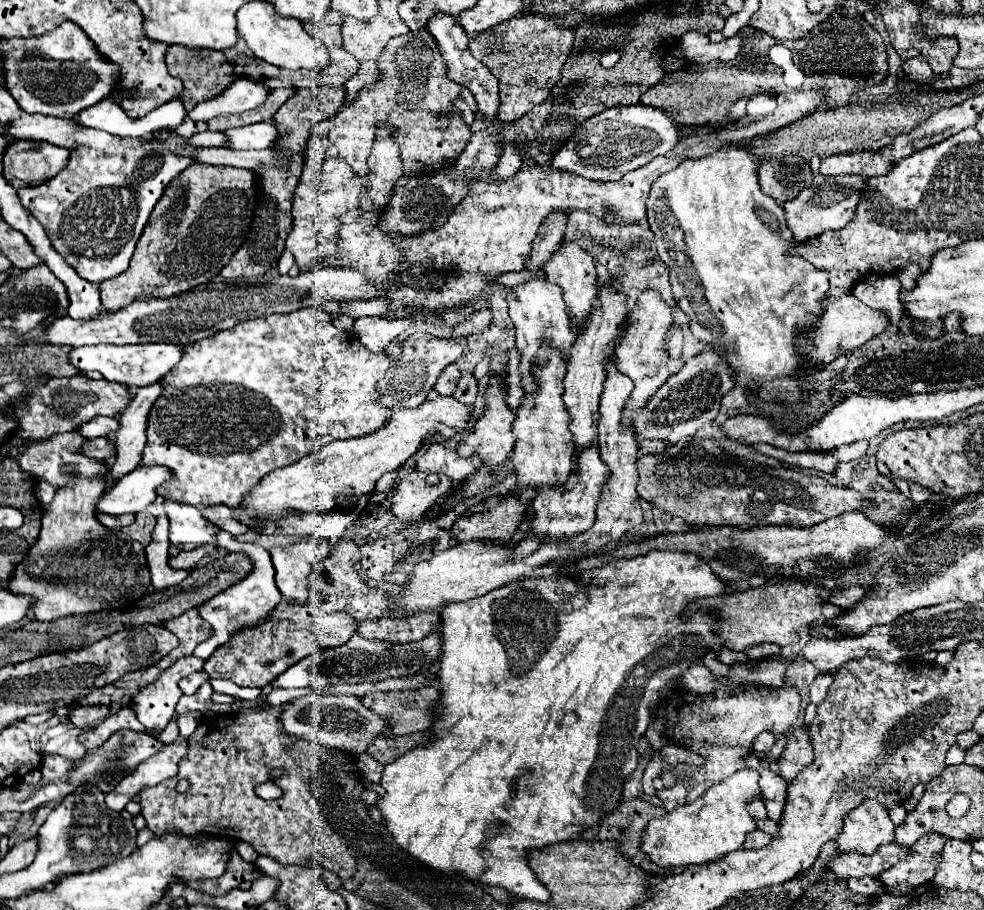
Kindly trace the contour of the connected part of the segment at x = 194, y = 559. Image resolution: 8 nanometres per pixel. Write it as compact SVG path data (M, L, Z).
M205 544L205 546L199 546L195 550L189 550L189 552L181 552L177 556L169 556L169 566L173 570L193 570L197 562L201 562L203 558L207 556L213 556L217 552L217 546L213 544Z

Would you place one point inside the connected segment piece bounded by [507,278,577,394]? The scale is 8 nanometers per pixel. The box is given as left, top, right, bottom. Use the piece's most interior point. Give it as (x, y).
(537, 309)

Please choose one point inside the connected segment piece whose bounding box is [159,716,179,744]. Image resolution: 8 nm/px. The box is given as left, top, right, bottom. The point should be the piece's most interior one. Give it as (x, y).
(171, 732)

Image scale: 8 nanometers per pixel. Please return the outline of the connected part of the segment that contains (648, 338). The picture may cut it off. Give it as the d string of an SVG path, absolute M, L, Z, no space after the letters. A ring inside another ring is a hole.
M645 290L639 296L637 306L633 308L631 316L627 318L627 334L625 334L623 342L619 344L619 348L615 348L617 370L627 374L635 384L635 390L633 390L633 394L631 394L627 406L625 406L625 412L623 412L623 424L629 424L631 414L637 408L643 408L647 404L647 400L669 378L669 370L667 370L667 358L669 356L663 352L663 344L665 344L665 332L671 326L671 322L673 322L673 316L671 316L669 306L653 290Z

